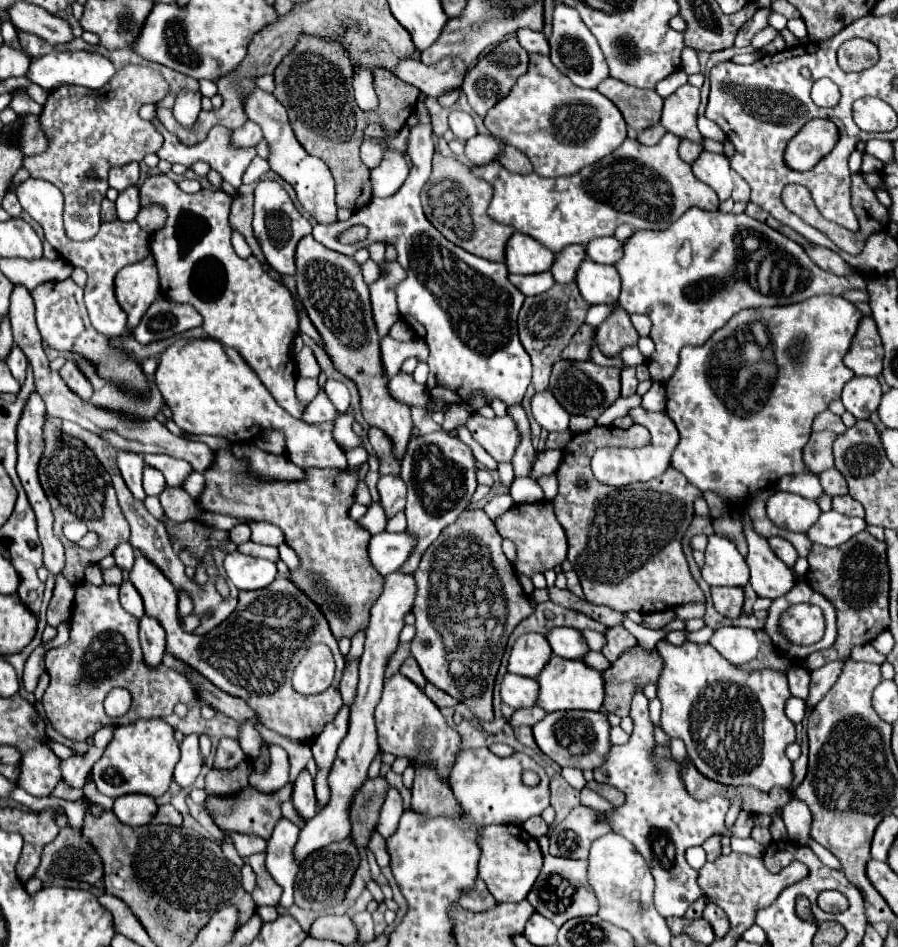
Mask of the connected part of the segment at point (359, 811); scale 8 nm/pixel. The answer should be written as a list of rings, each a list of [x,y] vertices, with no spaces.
[[[382,776],[366,778],[366,782],[354,794],[354,800],[350,804],[350,824],[352,824],[350,838],[358,850],[366,848],[368,838],[376,828],[378,810],[384,802],[386,788],[388,788],[388,782]]]

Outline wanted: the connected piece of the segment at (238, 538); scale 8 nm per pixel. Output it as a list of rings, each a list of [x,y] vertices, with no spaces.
[[[238,524],[229,531],[230,540],[237,546],[247,542],[251,537],[251,530],[248,524]]]

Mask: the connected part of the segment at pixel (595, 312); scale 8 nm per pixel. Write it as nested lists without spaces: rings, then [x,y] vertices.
[[[604,304],[604,306],[590,306],[584,324],[596,328],[602,320],[606,320],[606,316],[610,314],[610,308],[614,308],[614,306],[616,306],[616,304],[608,304],[608,306],[606,306],[606,304]]]

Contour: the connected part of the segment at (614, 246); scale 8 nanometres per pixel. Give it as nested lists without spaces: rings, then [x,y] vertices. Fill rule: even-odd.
[[[598,238],[586,246],[586,256],[598,264],[614,264],[622,258],[622,244],[616,238]]]

